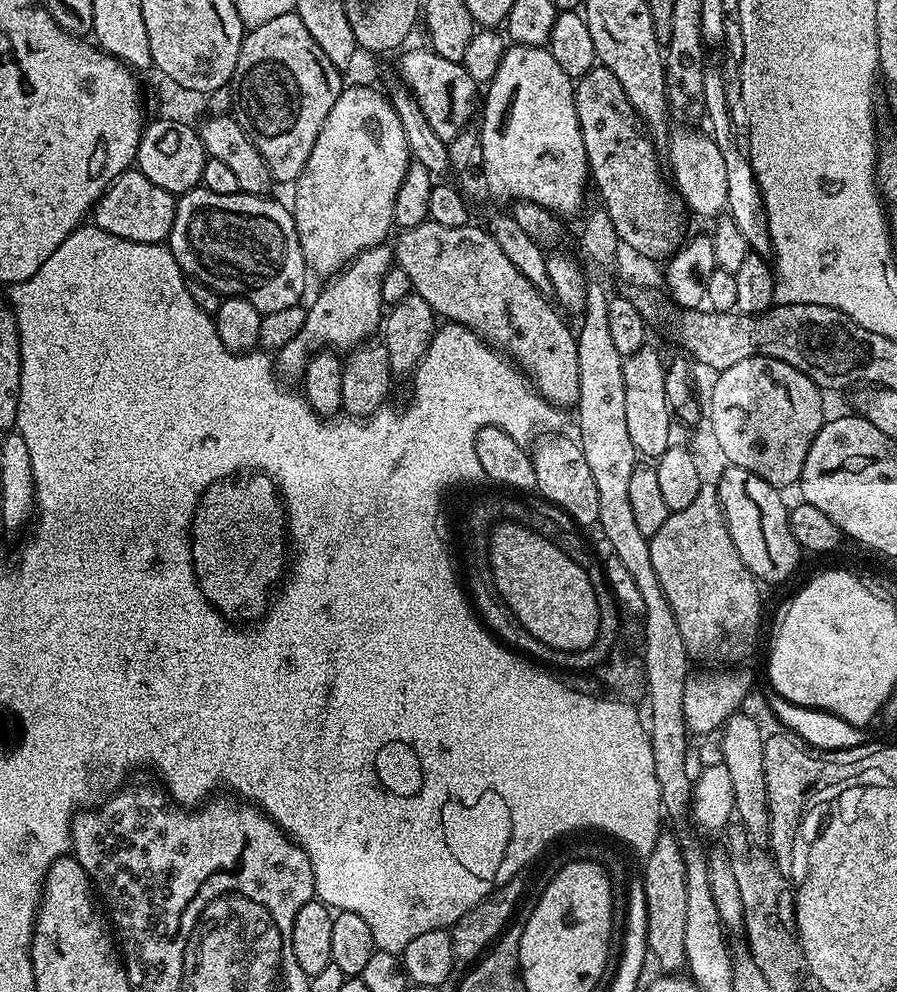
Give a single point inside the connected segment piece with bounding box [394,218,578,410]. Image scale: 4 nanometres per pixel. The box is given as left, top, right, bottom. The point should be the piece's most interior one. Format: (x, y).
(463, 273)

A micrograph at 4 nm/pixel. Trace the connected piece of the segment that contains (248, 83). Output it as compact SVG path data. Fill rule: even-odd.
M295 10L282 14L279 18L270 18L270 22L257 24L245 35L242 50L238 54L238 66L232 75L234 81L234 115L236 121L242 126L244 133L250 138L250 142L254 142L254 146L258 146L258 154L262 154L262 158L266 158L273 181L280 183L281 180L282 183L291 185L299 180L302 170L306 166L306 158L310 158L310 150L314 150L318 130L322 130L322 122L326 122L326 114L330 114L334 102L338 102L340 93L346 87L345 81L340 81L340 76L342 76L341 69L336 68L334 62L330 62L330 58L326 58L326 54L322 54L318 42L314 42L314 38L310 38L310 30L306 30L306 25Z

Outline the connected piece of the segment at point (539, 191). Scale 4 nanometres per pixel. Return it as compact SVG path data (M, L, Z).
M512 44L505 47L502 62L494 78L488 81L486 91L488 97L482 100L484 121L478 124L478 160L484 163L484 184L489 194L496 200L529 200L553 214L579 213L585 207L584 191L590 188L590 173L586 142L582 142L578 110L574 106L576 89L566 70L554 62L547 47L531 48L525 44Z

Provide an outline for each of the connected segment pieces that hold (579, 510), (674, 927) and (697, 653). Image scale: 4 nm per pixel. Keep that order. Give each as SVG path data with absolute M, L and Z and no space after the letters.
M556 434L537 439L530 452L536 475L535 491L541 492L550 503L557 504L561 508L559 511L569 521L577 525L595 525L598 518L598 490L590 474L590 465L586 463L586 454L582 454L579 443L573 437L571 440L568 436L552 435Z
M662 832L655 840L654 849L645 857L644 871L642 871L643 888L647 906L647 944L649 953L654 956L666 974L674 974L685 966L685 947L683 945L686 935L687 895L685 882L685 863L682 861L682 852L679 840L673 833Z
M712 482L701 483L698 490L698 498L686 506L681 512L669 512L666 522L658 529L658 534L650 537L650 562L654 562L654 574L658 574L658 582L662 582L662 590L670 602L670 610L674 610L674 618L678 622L678 631L682 633L682 642L686 642L686 650L693 661L705 660L708 666L736 666L751 654L756 648L756 639L760 636L760 588L755 576L747 566L738 558L738 549L734 546L734 538L730 538L730 530L726 526L724 511L720 509L720 501L716 495L716 485Z

